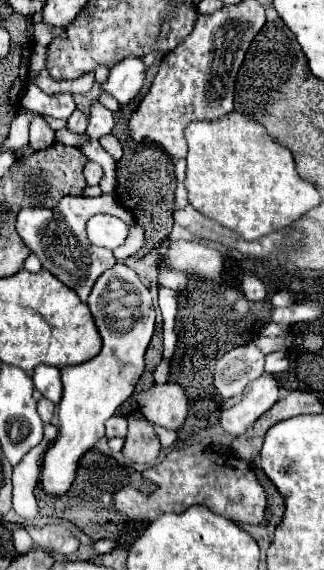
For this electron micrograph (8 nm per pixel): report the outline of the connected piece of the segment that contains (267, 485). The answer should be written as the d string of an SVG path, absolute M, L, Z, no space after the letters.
M255 468L255 476L259 480L259 484L263 486L265 494L267 494L267 508L265 508L265 522L275 526L279 524L279 518L283 516L283 498L281 494L275 490L275 486L271 486L271 480L263 474L261 468Z

